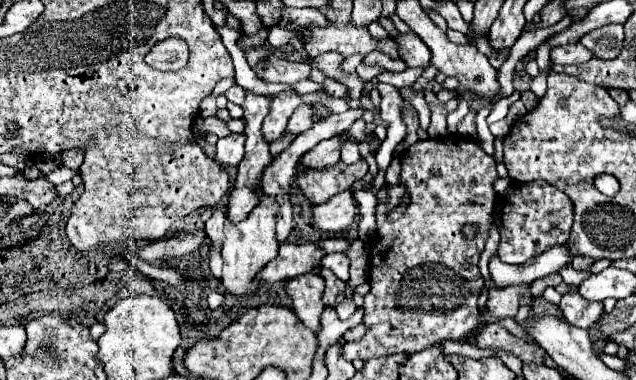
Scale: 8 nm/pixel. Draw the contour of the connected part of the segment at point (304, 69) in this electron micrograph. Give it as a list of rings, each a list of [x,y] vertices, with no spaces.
[[[276,56],[268,58],[268,66],[260,68],[256,66],[256,74],[258,78],[268,80],[278,80],[284,84],[296,84],[300,80],[310,78],[310,66],[308,64],[300,64],[300,62],[290,62],[290,60],[280,60]]]

